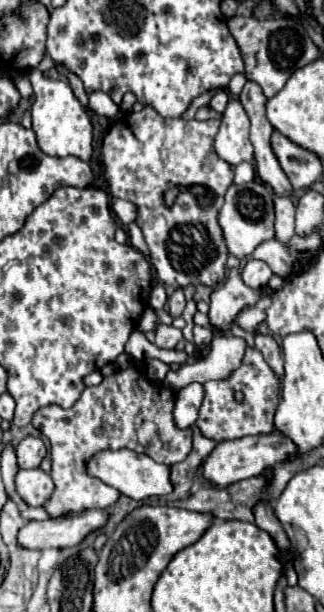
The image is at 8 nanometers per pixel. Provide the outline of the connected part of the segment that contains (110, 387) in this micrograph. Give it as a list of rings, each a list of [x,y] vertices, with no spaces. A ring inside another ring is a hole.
[[[130,366],[126,370],[116,370],[114,376],[106,376],[100,386],[86,388],[82,398],[68,410],[60,406],[40,408],[32,420],[32,426],[50,440],[52,454],[52,480],[56,484],[52,496],[46,500],[44,510],[50,518],[64,516],[68,512],[82,512],[88,508],[108,508],[112,506],[120,492],[116,488],[106,486],[104,482],[92,480],[84,472],[84,456],[92,456],[92,452],[100,452],[100,448],[130,448],[140,454],[148,454],[152,460],[172,466],[182,462],[192,450],[192,430],[188,432],[176,428],[172,424],[174,410],[174,392],[164,388],[162,384],[148,382],[140,366]],[[144,422],[152,422],[156,426],[156,442],[152,446],[144,446],[138,440],[138,428]]]

